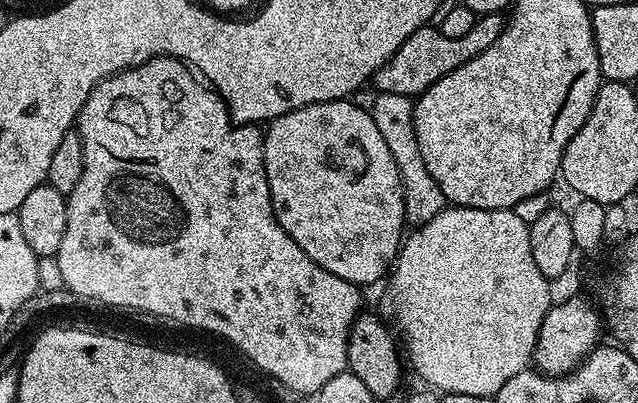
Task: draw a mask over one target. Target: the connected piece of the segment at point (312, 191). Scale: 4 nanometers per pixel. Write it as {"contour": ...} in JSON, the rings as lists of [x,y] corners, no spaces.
{"contour":[[[345,98],[313,103],[269,120],[264,131],[262,152],[264,153],[264,169],[268,177],[272,209],[276,221],[284,229],[284,233],[288,233],[288,237],[292,237],[292,241],[296,241],[296,245],[300,245],[300,249],[304,249],[304,253],[308,253],[308,257],[312,257],[312,261],[316,261],[316,265],[320,265],[320,269],[328,269],[328,273],[336,273],[336,277],[344,277],[344,281],[349,283],[365,285],[365,283],[374,283],[377,279],[385,280],[387,278],[388,272],[393,268],[394,260],[398,257],[398,250],[402,247],[404,238],[402,226],[406,227],[408,222],[405,217],[404,193],[396,160],[392,157],[392,152],[388,149],[383,134],[377,129],[371,112],[365,106],[364,108],[357,107],[356,104],[350,102],[354,101]]]}

